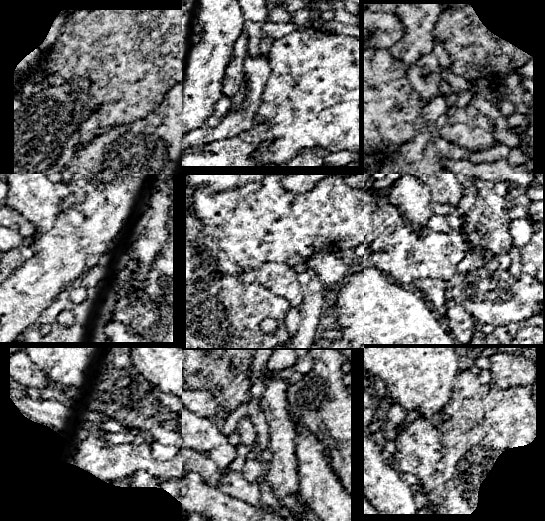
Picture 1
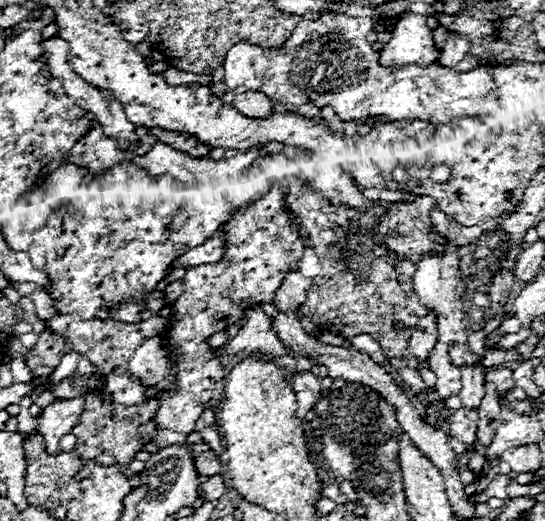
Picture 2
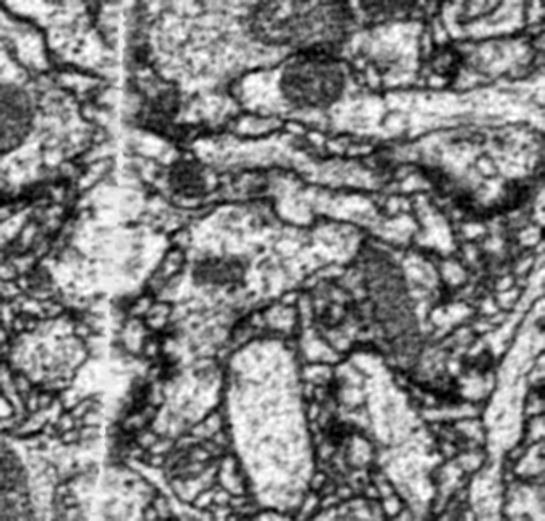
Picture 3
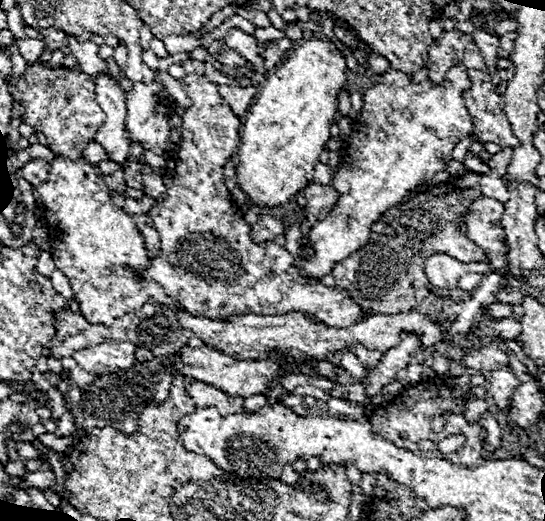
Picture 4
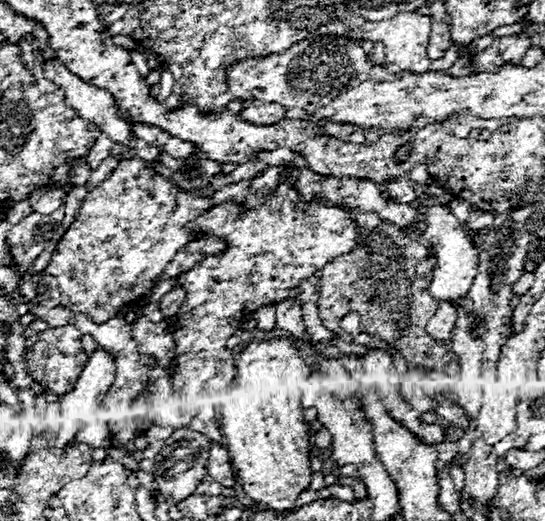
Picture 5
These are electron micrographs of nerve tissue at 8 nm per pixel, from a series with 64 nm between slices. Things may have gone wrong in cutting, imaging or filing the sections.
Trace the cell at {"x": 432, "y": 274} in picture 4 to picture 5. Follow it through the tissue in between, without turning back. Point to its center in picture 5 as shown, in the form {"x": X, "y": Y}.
{"x": 445, "y": 320}

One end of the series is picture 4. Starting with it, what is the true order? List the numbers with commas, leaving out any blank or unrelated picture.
4, 3, 5, 1, 2

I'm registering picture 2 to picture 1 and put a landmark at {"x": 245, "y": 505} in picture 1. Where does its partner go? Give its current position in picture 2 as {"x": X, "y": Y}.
{"x": 476, "y": 429}

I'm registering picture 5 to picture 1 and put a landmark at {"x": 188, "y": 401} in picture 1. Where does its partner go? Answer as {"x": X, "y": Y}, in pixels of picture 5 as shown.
{"x": 447, "y": 318}

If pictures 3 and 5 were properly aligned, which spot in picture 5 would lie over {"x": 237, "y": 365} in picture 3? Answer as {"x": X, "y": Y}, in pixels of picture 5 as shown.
{"x": 245, "y": 357}

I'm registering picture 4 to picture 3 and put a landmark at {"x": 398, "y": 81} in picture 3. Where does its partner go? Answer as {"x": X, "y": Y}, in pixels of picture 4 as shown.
{"x": 334, "y": 479}

